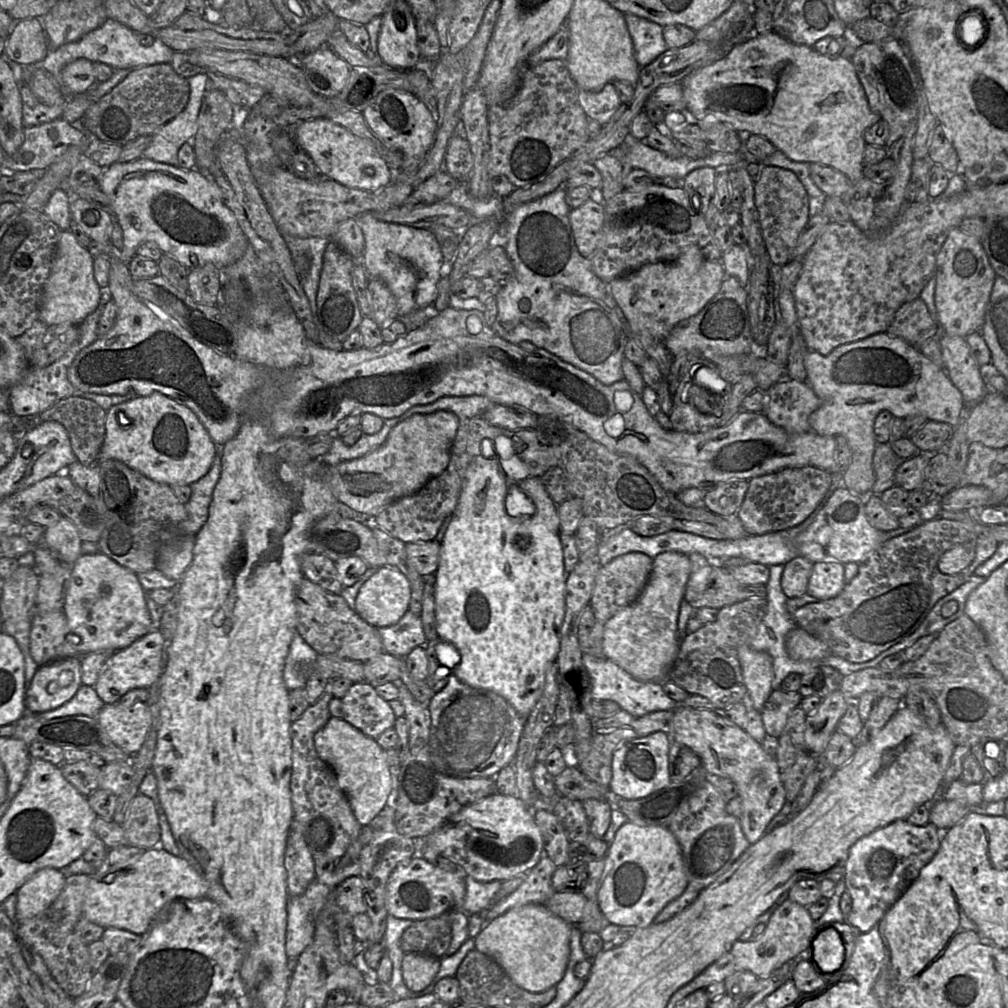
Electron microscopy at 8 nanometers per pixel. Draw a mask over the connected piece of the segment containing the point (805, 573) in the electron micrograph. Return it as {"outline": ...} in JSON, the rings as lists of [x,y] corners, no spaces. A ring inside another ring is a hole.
{"outline":[[[797,556],[784,565],[781,587],[788,599],[798,598],[806,594],[813,563]]]}

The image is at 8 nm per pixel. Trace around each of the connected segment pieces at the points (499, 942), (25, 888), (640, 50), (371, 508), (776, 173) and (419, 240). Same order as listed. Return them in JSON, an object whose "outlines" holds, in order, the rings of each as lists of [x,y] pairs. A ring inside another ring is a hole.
{"outlines":[[[[544,904],[508,910],[487,924],[475,937],[475,949],[494,959],[514,984],[529,992],[542,992],[563,978],[570,956],[572,926]]],[[[44,868],[36,872],[15,893],[15,924],[23,923],[47,909],[62,892],[66,875],[59,869]]],[[[630,13],[624,14],[624,17],[633,42],[634,57],[640,68],[668,50],[661,25]]],[[[445,410],[414,414],[393,427],[385,442],[371,453],[334,466],[323,465],[323,479],[339,502],[372,519],[395,500],[417,492],[447,468],[459,421],[454,413]]],[[[763,166],[760,178],[754,184],[754,198],[766,252],[772,264],[782,267],[793,260],[798,238],[809,221],[807,192],[792,171],[775,166]]],[[[371,213],[354,217],[364,237],[364,253],[360,261],[368,277],[381,279],[394,295],[398,319],[432,305],[437,283],[446,269],[440,246],[429,229],[390,223],[376,219]]]]}

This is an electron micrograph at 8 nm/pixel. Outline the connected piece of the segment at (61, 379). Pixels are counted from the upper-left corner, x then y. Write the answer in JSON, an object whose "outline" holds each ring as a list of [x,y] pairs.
{"outline":[[[100,303],[96,310],[89,314],[86,319],[79,324],[78,339],[71,345],[71,347],[60,359],[42,368],[29,366],[24,372],[21,380],[7,390],[10,404],[10,413],[12,416],[23,418],[40,414],[53,407],[53,405],[55,405],[60,400],[71,396],[80,396],[93,400],[105,411],[107,411],[113,405],[120,404],[132,398],[132,396],[128,395],[105,395],[83,392],[75,388],[67,377],[67,371],[78,353],[83,348],[92,344],[98,338],[97,327],[104,306],[105,304]]]}

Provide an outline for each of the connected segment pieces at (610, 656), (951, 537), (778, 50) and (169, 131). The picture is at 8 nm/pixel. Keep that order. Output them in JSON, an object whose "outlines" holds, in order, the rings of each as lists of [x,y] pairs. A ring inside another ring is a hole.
{"outlines":[[[[665,552],[653,558],[648,582],[637,600],[605,624],[602,649],[606,659],[639,681],[663,685],[670,680],[680,648],[678,616],[690,572],[690,561],[684,554]]],[[[935,518],[922,522],[875,549],[859,564],[857,575],[845,585],[838,596],[800,607],[792,613],[792,619],[798,627],[824,642],[832,654],[852,663],[868,662],[914,633],[938,600],[964,584],[974,574],[975,569],[994,554],[999,543],[987,532],[987,526],[989,525],[979,520],[953,521]],[[963,544],[971,544],[974,547],[973,561],[956,574],[942,573],[938,568],[940,557],[946,551]]],[[[772,31],[734,46],[723,58],[691,73],[681,85],[685,112],[690,120],[700,122],[711,116],[741,135],[760,135],[789,159],[831,167],[844,174],[852,184],[864,177],[866,142],[863,133],[881,118],[870,109],[851,58],[822,55],[812,47],[792,43]]],[[[210,71],[187,78],[190,87],[186,107],[151,135],[151,142],[142,157],[177,166],[180,147],[192,141],[198,129],[198,115],[205,92],[210,88]]]]}

